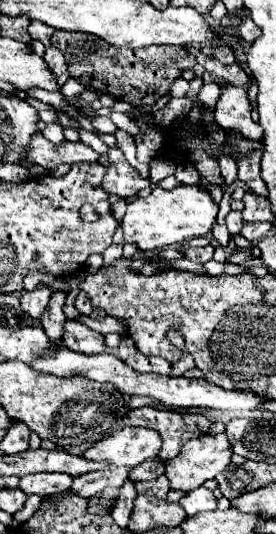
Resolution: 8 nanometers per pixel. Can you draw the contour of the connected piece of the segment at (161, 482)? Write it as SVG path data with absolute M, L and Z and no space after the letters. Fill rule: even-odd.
M161 475L153 481L137 481L135 489L137 489L137 493L145 493L145 495L151 495L151 497L165 499L167 493L169 493L169 479L165 475Z

